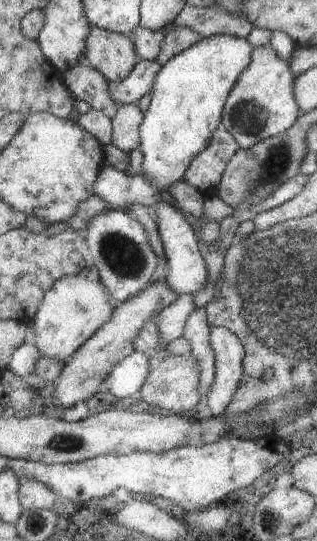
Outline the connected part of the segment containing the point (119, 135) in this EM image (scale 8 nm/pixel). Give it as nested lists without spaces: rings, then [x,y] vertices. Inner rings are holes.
[[[137,104],[119,105],[111,114],[113,136],[111,142],[119,150],[131,154],[140,148],[140,126],[144,114]]]

